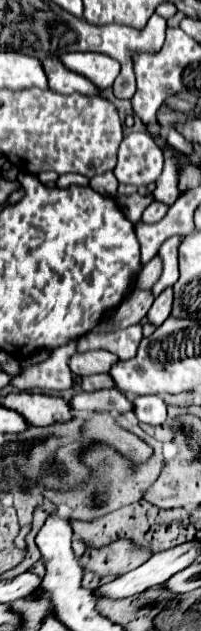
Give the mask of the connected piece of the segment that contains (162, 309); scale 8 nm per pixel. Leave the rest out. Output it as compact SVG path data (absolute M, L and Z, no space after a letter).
M165 289L151 305L151 309L147 313L147 321L153 323L155 327L159 327L171 315L171 303L173 303L173 289Z

